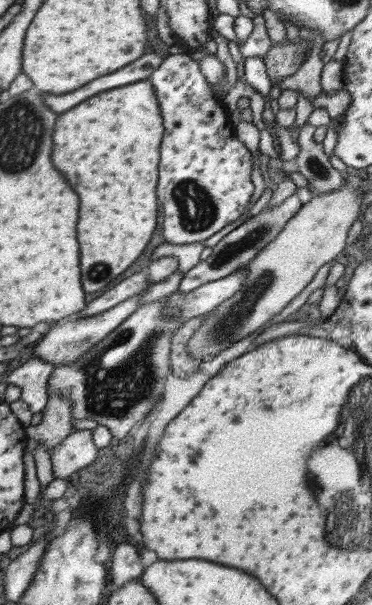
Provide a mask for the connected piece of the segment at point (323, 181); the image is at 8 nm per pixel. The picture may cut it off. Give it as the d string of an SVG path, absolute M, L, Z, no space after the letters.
M304 124L299 131L297 143L299 155L296 157L298 172L308 181L308 189L315 194L326 194L343 187L347 175L332 168L330 156L323 151L322 143L315 143L313 139L315 126Z

